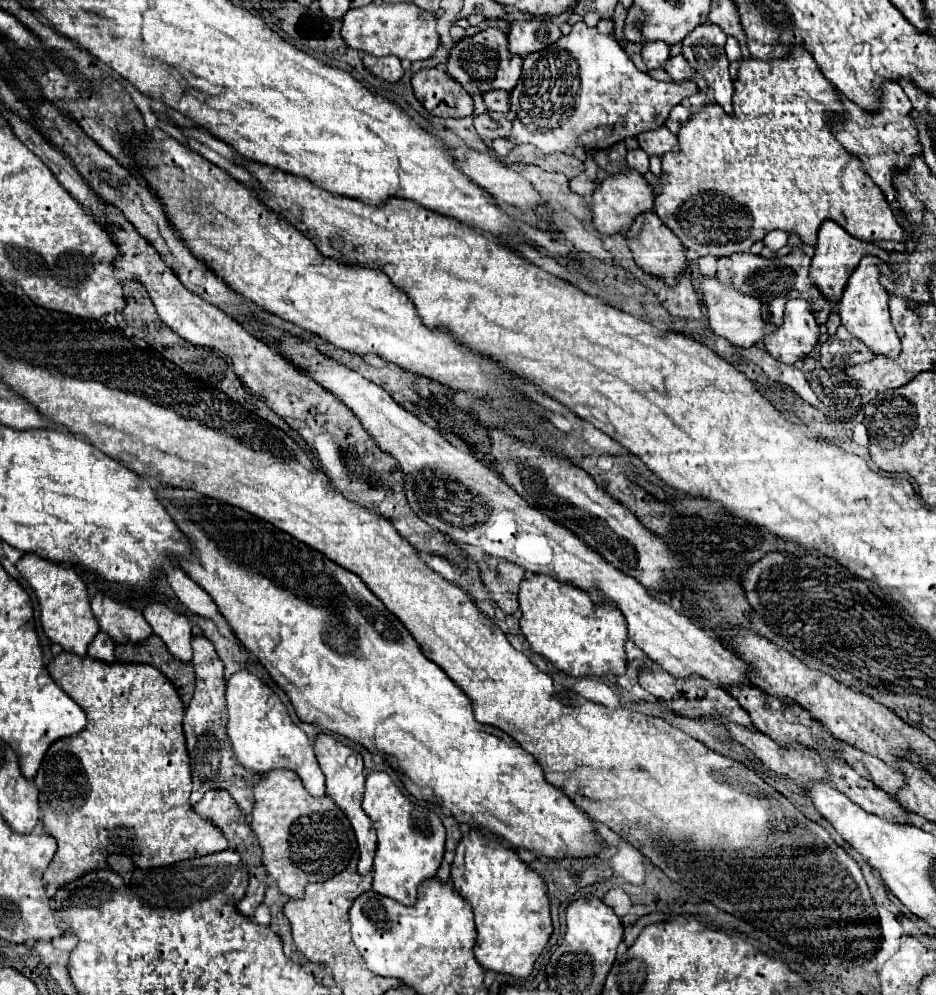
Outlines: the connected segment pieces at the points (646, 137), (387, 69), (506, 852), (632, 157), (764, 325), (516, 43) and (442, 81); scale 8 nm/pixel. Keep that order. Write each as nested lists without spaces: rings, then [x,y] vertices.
[[[658,127],[652,131],[644,131],[638,135],[640,147],[648,155],[658,155],[662,157],[666,151],[678,151],[678,137],[668,131],[668,127]]]
[[[364,53],[362,55],[362,61],[364,61],[364,67],[370,69],[376,77],[384,79],[384,81],[398,81],[404,73],[402,65],[400,65],[400,59],[398,57],[372,57],[370,53]]]
[[[478,829],[460,839],[450,877],[456,893],[470,903],[474,913],[478,931],[476,961],[486,971],[506,973],[516,979],[528,977],[552,933],[550,901],[542,877],[524,865],[514,849]]]
[[[640,147],[638,149],[628,149],[626,161],[628,161],[628,169],[636,169],[642,175],[648,171],[648,155]]]
[[[716,275],[712,277],[702,277],[700,281],[700,291],[702,291],[702,301],[706,305],[706,313],[708,313],[708,321],[710,321],[710,329],[716,335],[726,337],[732,345],[740,345],[740,347],[750,347],[758,341],[762,341],[762,337],[770,331],[774,331],[774,325],[762,319],[762,303],[758,299],[754,299],[752,295],[740,293],[738,289],[734,289],[734,285],[730,283],[722,283]]]
[[[532,17],[526,21],[514,21],[508,31],[510,51],[522,57],[546,49],[548,45],[556,43],[560,37],[562,31],[550,17]]]
[[[420,69],[412,75],[412,89],[426,111],[438,117],[472,115],[472,97],[464,87],[438,69]]]

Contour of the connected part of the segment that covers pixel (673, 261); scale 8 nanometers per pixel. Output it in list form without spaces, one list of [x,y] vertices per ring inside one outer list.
[[[652,211],[636,215],[630,229],[624,233],[624,239],[626,239],[628,249],[634,255],[636,265],[640,269],[644,269],[646,273],[662,277],[668,285],[674,285],[676,277],[688,267],[688,259],[686,259],[686,253],[684,253],[684,247],[682,247],[680,239]]]

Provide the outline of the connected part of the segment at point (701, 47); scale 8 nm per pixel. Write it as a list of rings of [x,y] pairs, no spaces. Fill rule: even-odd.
[[[712,23],[698,25],[684,41],[682,55],[714,89],[714,99],[726,113],[732,113],[732,79],[724,53],[726,33]]]

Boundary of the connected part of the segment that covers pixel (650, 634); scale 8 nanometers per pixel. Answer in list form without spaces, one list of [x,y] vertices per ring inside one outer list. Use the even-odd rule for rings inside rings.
[[[268,327],[266,333],[282,343],[280,351],[288,359],[292,359],[300,369],[308,369],[308,375],[318,385],[336,395],[360,419],[378,447],[400,463],[408,503],[432,529],[446,533],[456,543],[480,547],[494,559],[504,559],[526,571],[570,583],[586,591],[596,605],[610,601],[622,611],[628,623],[628,637],[652,661],[676,677],[700,675],[718,687],[746,683],[744,669],[748,667],[712,633],[706,635],[706,631],[686,615],[674,611],[666,601],[658,601],[650,595],[634,577],[628,577],[614,565],[608,565],[600,553],[584,545],[572,531],[564,529],[564,525],[548,519],[540,509],[528,505],[494,471],[484,467],[472,455],[456,449],[436,429],[428,427],[416,415],[398,405],[384,387],[364,379],[346,365],[324,357],[316,347],[310,347],[306,341],[284,333],[282,329]]]

